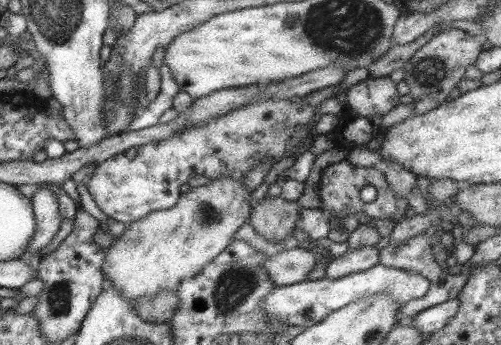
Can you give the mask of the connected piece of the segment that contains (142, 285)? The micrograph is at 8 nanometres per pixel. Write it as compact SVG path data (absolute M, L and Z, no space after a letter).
M222 175L209 179L208 184L192 187L187 193L178 196L176 204L166 210L150 211L144 218L130 222L120 237L112 241L108 249L103 249L105 258L102 269L103 282L118 289L118 294L134 307L140 298L150 298L163 290L176 290L178 282L184 278L194 278L200 270L226 248L232 235L242 224L248 222L252 204L249 203L250 191L242 184L242 178L233 179Z

